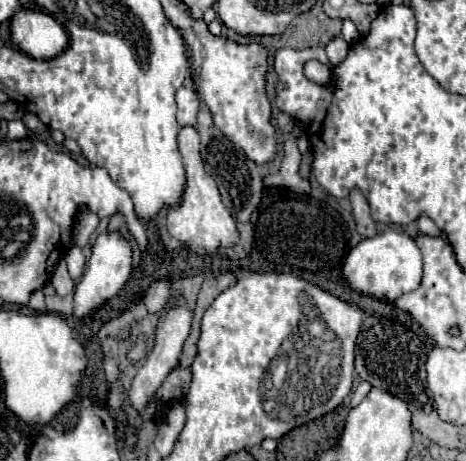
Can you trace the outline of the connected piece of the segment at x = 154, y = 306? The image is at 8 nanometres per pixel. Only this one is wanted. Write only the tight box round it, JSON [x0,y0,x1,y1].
[143,282,173,312]

